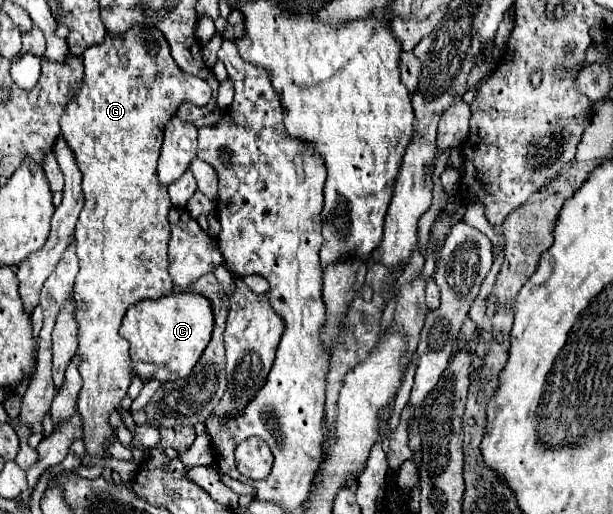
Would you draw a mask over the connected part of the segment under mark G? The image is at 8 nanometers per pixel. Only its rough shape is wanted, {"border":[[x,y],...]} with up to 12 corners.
{"border":[[158,28],[84,54],[60,120],[84,176],[78,410],[114,436],[126,310],[174,290],[166,122],[212,90]]}

